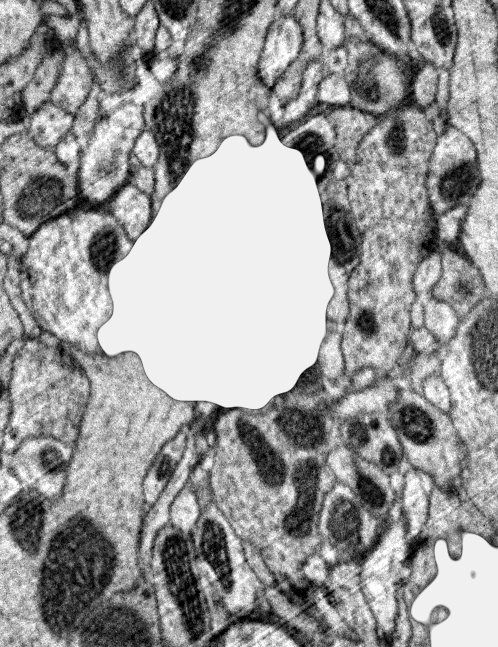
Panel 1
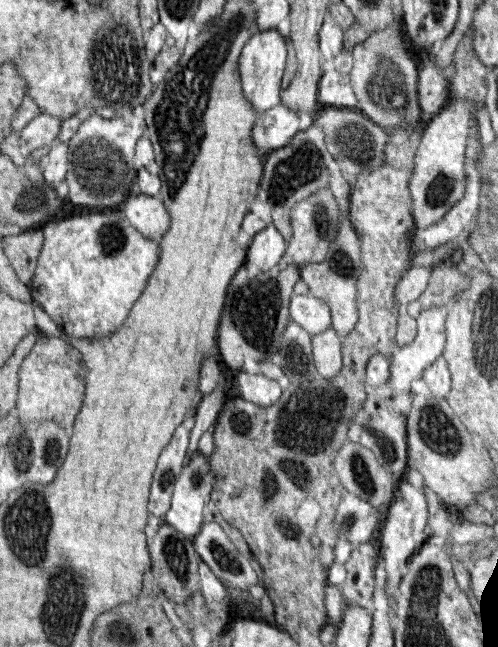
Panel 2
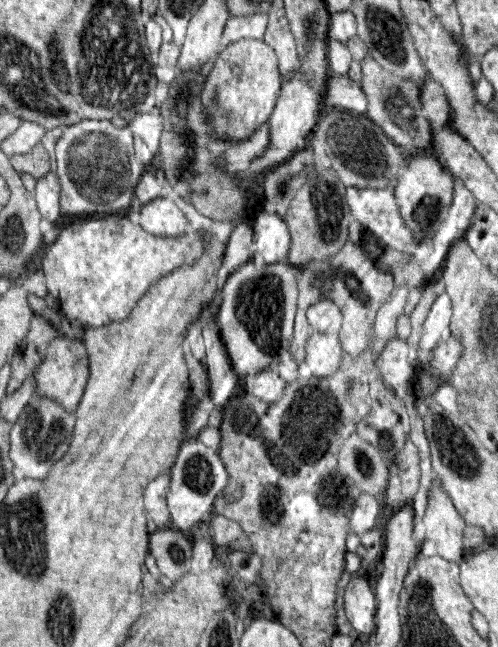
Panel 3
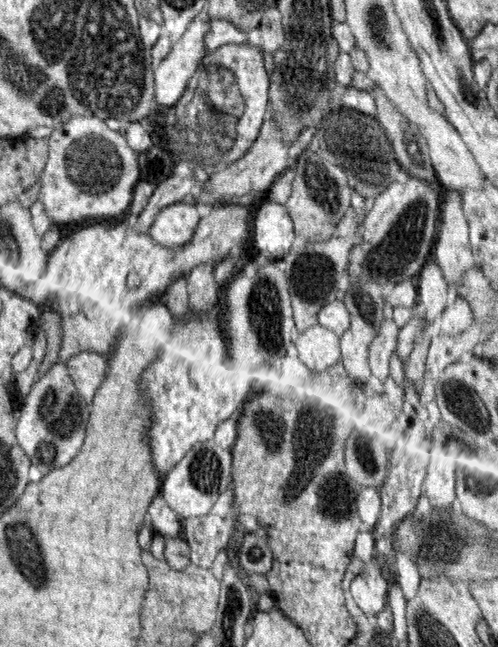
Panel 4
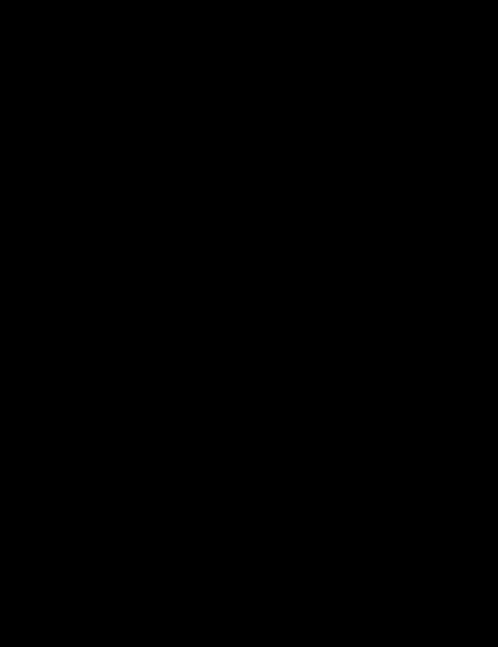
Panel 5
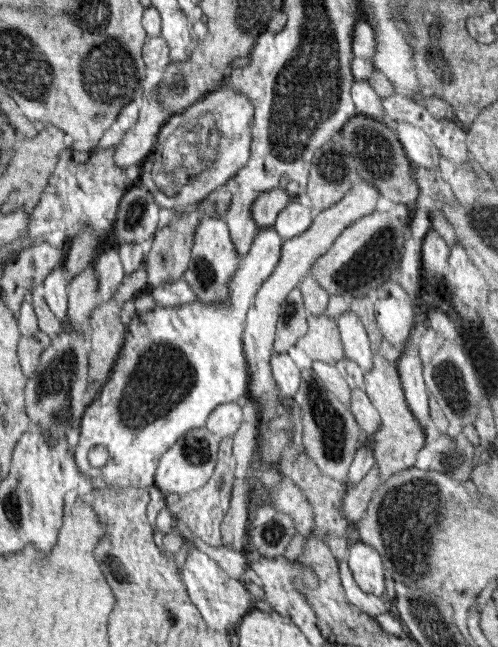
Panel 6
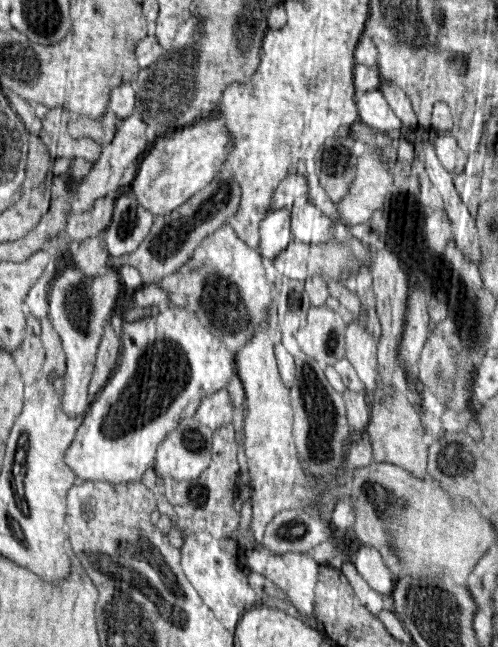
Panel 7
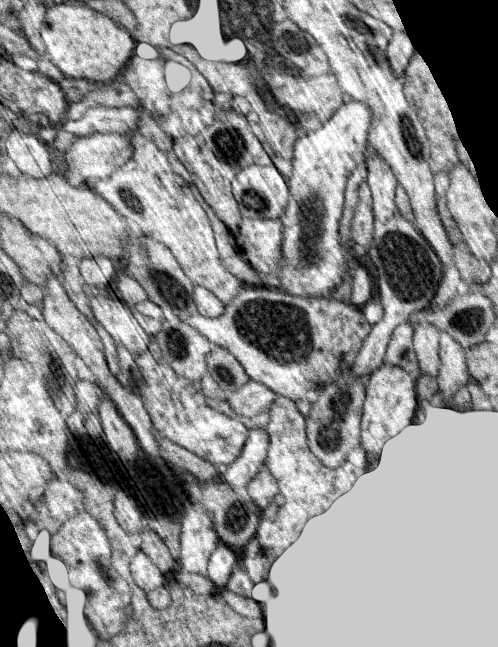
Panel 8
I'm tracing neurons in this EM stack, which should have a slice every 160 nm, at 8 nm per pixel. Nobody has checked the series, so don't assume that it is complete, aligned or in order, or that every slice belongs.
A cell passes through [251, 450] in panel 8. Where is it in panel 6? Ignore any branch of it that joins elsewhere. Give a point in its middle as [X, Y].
[178, 364]

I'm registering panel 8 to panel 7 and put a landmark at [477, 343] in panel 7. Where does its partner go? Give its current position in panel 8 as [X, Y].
[34, 402]

